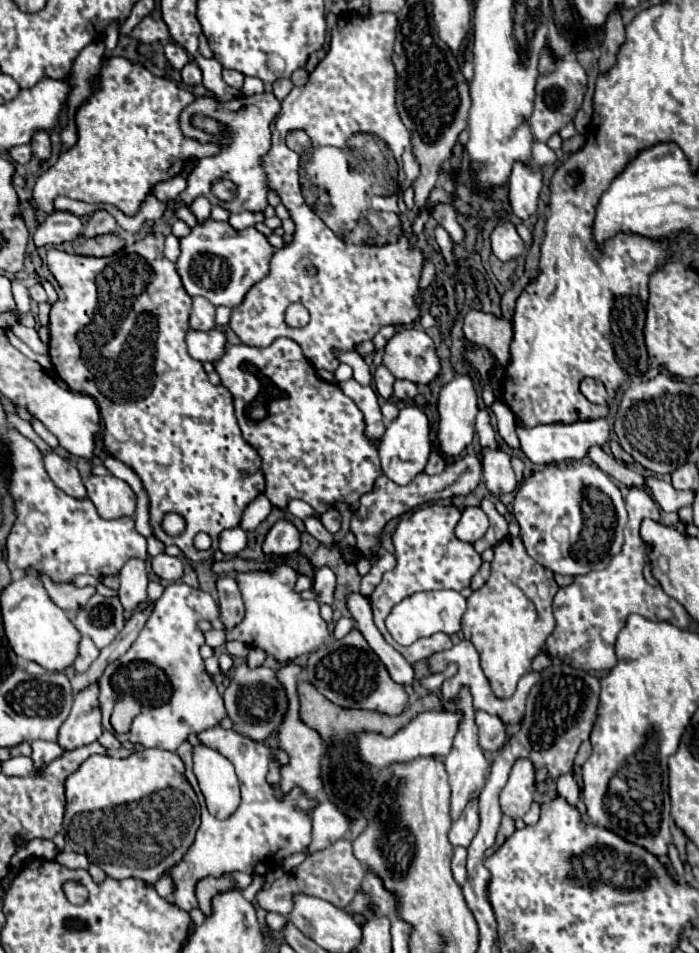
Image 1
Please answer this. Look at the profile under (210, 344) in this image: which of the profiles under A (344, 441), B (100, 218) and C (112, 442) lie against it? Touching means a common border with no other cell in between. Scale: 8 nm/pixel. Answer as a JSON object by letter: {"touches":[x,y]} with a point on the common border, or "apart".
{"A":{"touches":[223,355]},"B":"apart","C":{"touches":[188,350]}}

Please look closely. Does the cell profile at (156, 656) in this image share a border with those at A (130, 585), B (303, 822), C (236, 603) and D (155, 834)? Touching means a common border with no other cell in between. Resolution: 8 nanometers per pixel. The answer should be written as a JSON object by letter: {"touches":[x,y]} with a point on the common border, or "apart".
{"A":{"touches":[139,603]},"B":{"touches":[208,728]},"C":{"touches":[218,608]},"D":{"touches":[159,748]}}

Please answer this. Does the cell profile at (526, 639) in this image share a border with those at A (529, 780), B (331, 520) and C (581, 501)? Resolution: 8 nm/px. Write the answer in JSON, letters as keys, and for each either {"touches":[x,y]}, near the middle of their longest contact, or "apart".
{"A":"apart","B":"apart","C":{"touches":[534,559]}}

